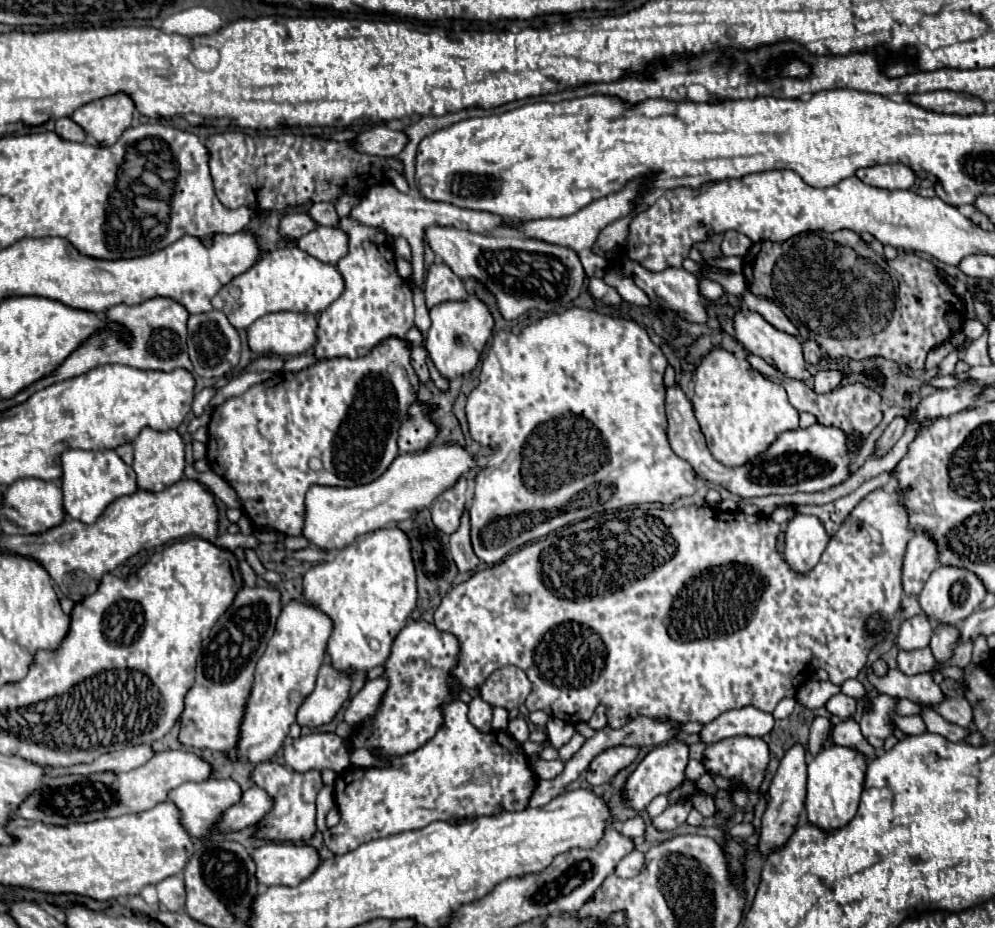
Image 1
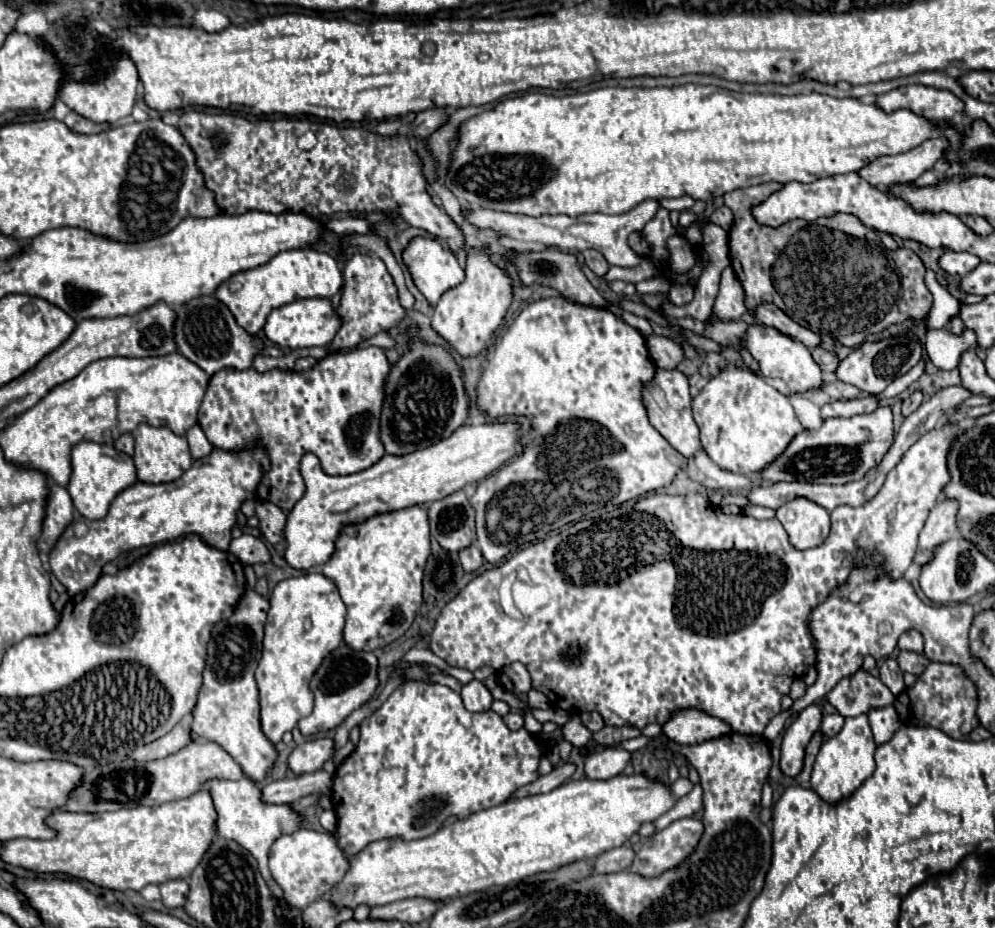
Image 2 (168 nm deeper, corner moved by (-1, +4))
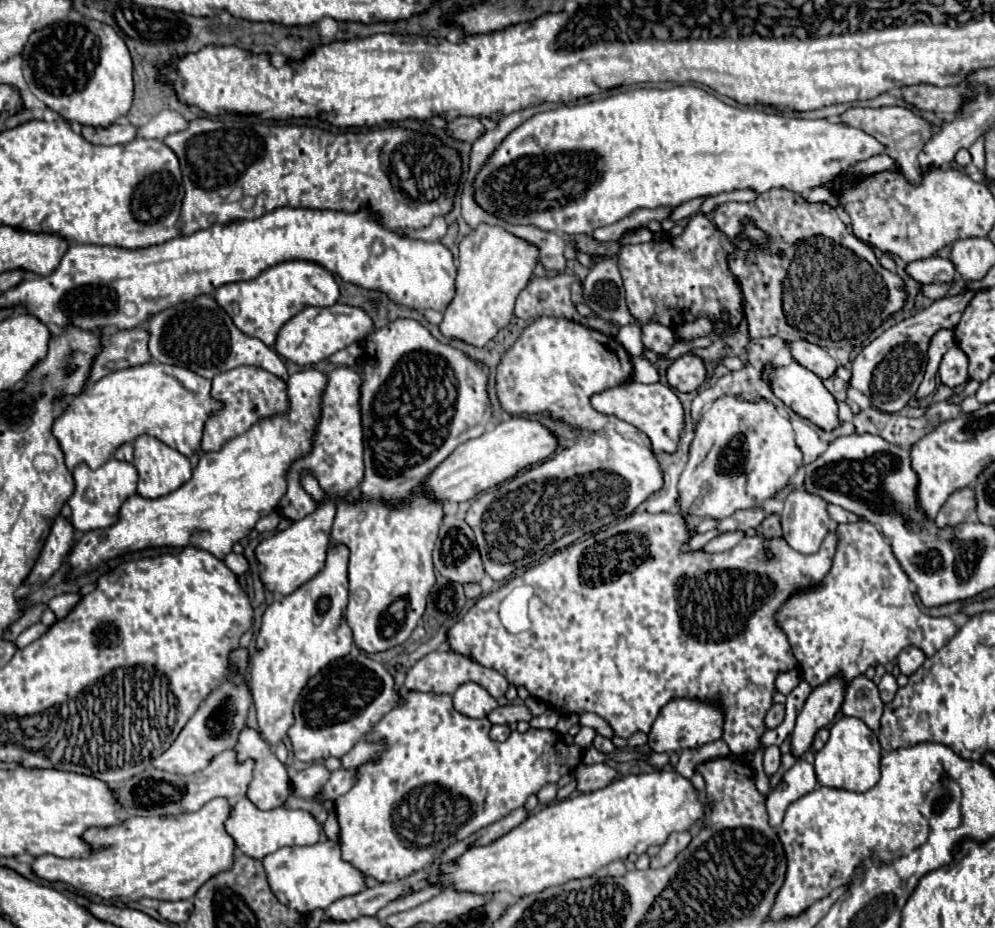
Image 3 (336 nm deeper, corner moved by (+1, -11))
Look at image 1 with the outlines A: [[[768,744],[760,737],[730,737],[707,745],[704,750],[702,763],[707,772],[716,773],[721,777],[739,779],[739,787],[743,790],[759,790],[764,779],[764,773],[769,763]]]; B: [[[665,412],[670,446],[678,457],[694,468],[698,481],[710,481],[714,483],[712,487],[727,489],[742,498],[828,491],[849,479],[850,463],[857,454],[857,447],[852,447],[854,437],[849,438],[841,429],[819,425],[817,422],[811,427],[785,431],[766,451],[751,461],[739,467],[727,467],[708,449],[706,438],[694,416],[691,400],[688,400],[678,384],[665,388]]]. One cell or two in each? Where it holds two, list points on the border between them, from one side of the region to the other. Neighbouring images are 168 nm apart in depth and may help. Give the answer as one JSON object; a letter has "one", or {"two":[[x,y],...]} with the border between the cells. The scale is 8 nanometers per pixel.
{"A":"one","B":"one"}

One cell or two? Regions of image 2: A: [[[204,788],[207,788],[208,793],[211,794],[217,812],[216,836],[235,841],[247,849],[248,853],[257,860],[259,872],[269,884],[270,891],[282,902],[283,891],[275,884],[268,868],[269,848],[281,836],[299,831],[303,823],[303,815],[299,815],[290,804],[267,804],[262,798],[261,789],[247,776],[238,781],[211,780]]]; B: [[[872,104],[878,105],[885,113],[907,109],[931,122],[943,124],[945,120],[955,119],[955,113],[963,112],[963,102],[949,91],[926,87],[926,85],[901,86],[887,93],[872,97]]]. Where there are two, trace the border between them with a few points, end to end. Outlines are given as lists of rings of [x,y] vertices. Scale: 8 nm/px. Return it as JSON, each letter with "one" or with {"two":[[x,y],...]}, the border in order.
{"A":"one","B":"one"}

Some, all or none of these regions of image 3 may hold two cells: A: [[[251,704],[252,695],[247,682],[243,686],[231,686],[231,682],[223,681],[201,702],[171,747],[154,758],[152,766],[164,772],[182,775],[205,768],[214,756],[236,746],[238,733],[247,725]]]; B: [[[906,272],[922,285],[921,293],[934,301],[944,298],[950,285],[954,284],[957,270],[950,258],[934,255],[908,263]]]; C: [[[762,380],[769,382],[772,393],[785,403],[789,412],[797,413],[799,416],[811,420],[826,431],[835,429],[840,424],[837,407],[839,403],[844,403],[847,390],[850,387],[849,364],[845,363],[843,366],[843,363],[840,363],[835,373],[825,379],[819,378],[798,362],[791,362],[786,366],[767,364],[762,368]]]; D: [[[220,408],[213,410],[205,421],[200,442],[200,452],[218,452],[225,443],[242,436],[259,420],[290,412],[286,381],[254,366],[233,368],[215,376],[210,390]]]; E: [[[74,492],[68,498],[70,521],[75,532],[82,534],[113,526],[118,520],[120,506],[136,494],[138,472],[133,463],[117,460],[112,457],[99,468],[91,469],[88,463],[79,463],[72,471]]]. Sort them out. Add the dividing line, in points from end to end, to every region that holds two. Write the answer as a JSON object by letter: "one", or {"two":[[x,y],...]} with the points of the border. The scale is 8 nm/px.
{"A":"one","B":{"two":[[922,285],[924,283],[947,283],[949,285]]},"C":{"two":[[822,379],[822,385],[840,402]]},"D":"one","E":"one"}

